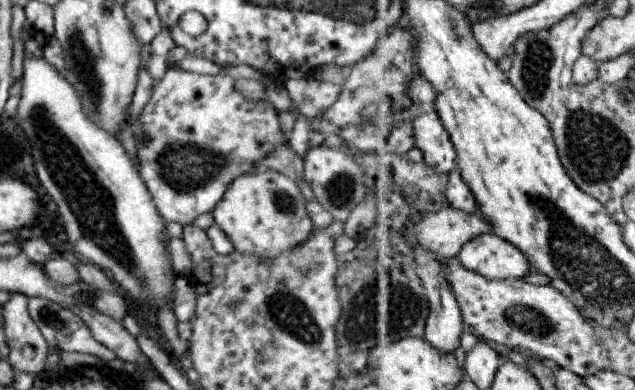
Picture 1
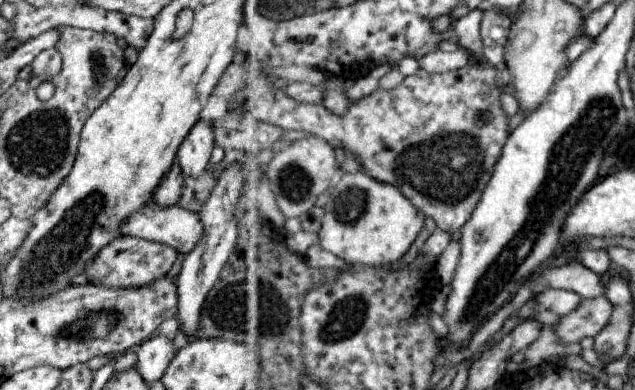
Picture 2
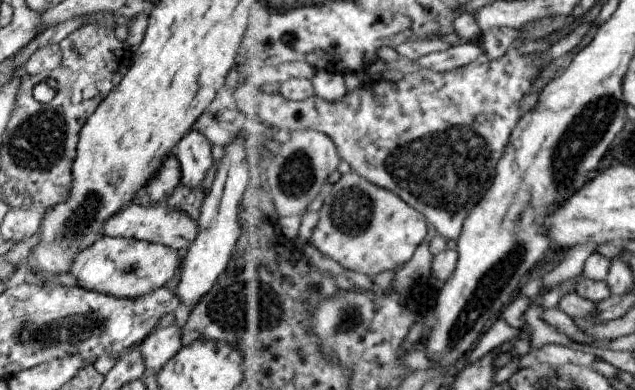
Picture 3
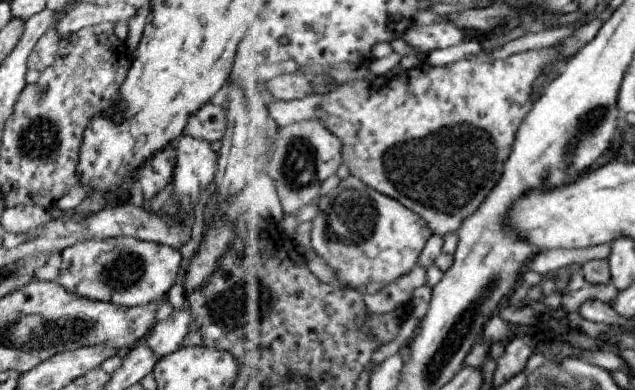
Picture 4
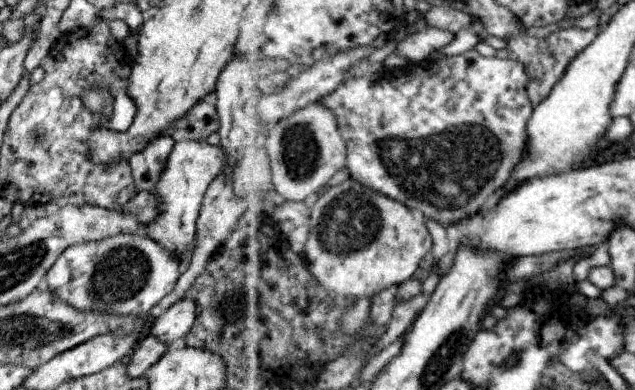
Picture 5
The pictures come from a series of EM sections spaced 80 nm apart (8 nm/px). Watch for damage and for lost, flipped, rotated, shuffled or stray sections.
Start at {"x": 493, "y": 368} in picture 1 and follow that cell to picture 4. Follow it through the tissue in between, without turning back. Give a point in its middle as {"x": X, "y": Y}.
{"x": 166, "y": 337}

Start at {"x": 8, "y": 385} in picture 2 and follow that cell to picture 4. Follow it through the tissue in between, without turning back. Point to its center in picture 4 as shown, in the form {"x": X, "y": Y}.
{"x": 56, "y": 373}

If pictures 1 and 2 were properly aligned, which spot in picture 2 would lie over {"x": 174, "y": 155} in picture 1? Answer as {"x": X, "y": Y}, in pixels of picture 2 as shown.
{"x": 460, "y": 155}

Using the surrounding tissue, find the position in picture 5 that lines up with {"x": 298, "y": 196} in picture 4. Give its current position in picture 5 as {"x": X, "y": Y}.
{"x": 298, "y": 196}

